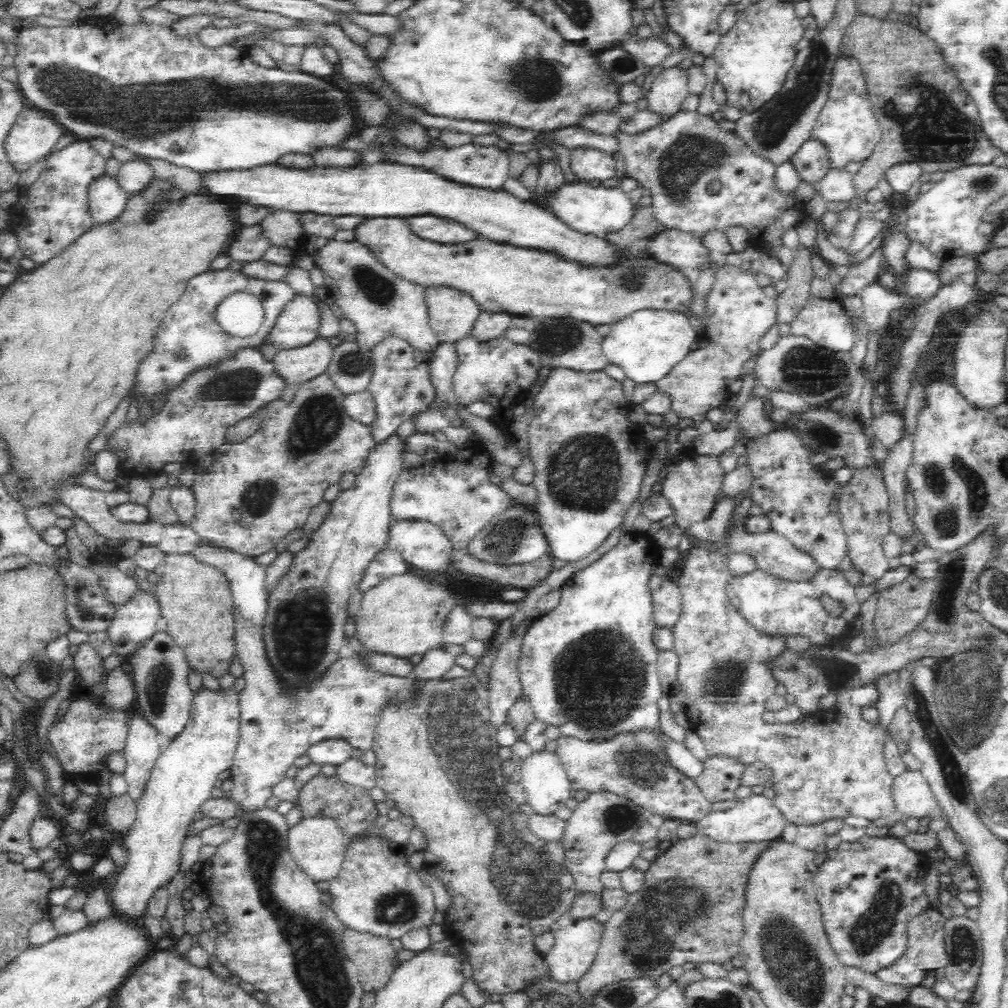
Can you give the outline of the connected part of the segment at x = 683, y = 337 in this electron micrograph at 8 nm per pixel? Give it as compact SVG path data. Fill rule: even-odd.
M645 308L610 324L602 348L608 363L622 367L626 377L642 384L665 377L673 366L695 349L697 335L684 311Z

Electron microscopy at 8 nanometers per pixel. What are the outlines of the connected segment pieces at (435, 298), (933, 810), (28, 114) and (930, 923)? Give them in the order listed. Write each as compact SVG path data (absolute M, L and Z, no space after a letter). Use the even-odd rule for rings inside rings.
M450 287L425 289L429 324L439 342L453 342L470 335L480 316L480 305L468 293Z
M907 768L894 777L891 784L892 798L896 811L904 817L931 818L931 829L936 833L949 826L936 797L932 794L928 781L919 769Z
M27 106L18 114L3 142L11 168L20 173L28 170L50 154L58 138L65 133L46 113Z
M931 906L910 918L906 922L907 945L904 954L899 956L890 966L877 970L876 975L886 982L898 984L902 987L923 985L926 974L930 970L945 967L949 959L948 953L945 951L942 930L944 921L945 918L942 913Z

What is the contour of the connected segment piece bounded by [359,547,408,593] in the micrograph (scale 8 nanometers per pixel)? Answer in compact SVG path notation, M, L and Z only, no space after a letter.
M387 547L380 550L375 558L372 558L368 569L360 581L359 591L366 593L376 584L391 577L398 577L408 573L408 564L400 556Z

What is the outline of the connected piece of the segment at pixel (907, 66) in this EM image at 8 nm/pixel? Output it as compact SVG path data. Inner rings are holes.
M858 13L850 26L845 28L843 36L844 51L856 58L861 64L863 74L867 83L869 101L872 111L880 129L881 139L872 152L872 156L862 162L859 171L852 177L854 187L854 198L846 201L846 208L838 211L838 220L832 226L830 234L827 235L828 242L838 249L844 250L854 236L854 230L864 215L858 210L862 202L867 201L866 195L877 184L882 174L895 164L901 162L914 162L921 166L923 172L933 173L936 171L949 171L962 166L974 164L990 164L994 158L1002 156L1003 152L996 148L990 139L984 135L980 122L978 108L974 100L962 92L958 86L958 80L954 78L954 72L950 66L944 64L938 46L930 40L930 37L918 27L918 24L905 24L901 21L890 21L887 18L876 17Z

